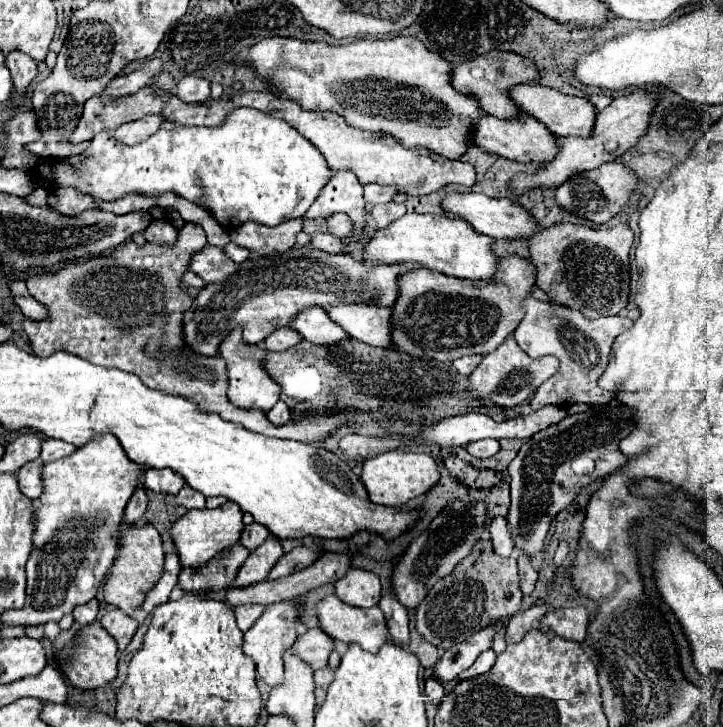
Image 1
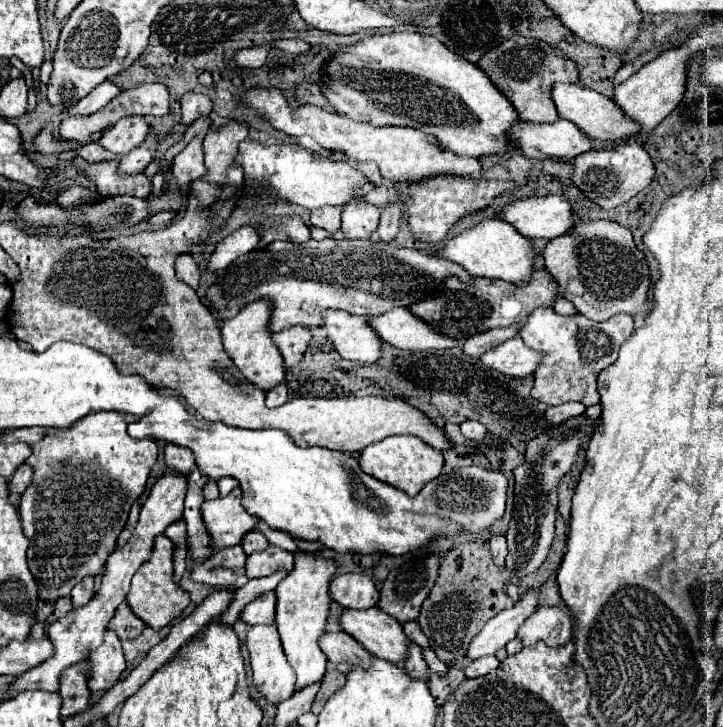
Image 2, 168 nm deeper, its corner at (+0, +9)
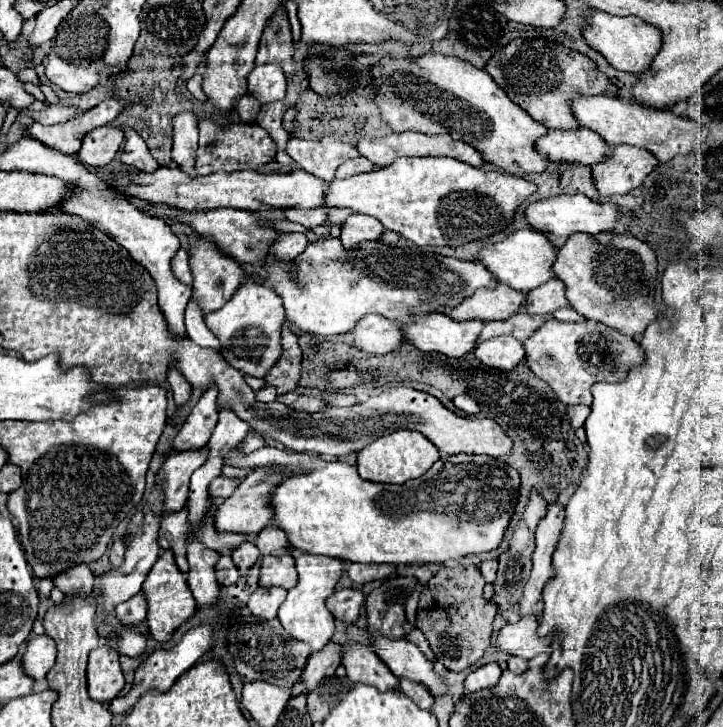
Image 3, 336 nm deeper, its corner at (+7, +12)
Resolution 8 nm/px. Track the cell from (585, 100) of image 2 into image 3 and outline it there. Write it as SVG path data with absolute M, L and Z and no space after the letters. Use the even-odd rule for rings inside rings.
M579 96L573 100L573 114L581 126L591 128L597 132L607 144L629 144L637 148L645 148L659 162L669 162L677 154L689 154L699 146L699 132L701 126L695 124L695 120L681 118L673 114L671 110L659 110L659 108L649 108L641 106L635 102L623 102L615 96Z

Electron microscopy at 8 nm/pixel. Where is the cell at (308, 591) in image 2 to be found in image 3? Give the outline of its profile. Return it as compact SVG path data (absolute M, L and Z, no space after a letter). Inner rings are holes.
M301 554L295 560L297 572L299 572L299 582L295 588L287 592L285 602L279 608L279 620L283 628L297 640L309 644L313 652L321 650L333 636L335 620L331 612L325 608L325 600L335 592L335 584L339 582L343 574L343 562L339 558L329 558L329 556L313 556L313 554Z

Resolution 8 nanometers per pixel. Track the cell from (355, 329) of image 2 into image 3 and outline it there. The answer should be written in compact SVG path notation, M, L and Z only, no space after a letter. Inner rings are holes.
M369 314L365 316L355 328L355 342L359 350L371 352L371 354L387 354L397 350L403 342L405 336L401 332L401 324L395 320L389 320L379 314Z

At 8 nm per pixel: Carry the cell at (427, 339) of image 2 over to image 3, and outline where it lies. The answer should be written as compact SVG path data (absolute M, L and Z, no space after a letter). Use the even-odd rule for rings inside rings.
M447 314L415 316L403 324L407 342L423 352L439 352L449 358L461 358L477 348L485 320L453 320Z

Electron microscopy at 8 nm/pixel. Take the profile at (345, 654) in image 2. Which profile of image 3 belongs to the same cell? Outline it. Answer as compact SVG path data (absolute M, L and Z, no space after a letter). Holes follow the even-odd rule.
M363 644L343 646L343 666L347 668L347 678L353 684L371 684L381 692L391 692L399 688L399 678L389 672L383 660Z

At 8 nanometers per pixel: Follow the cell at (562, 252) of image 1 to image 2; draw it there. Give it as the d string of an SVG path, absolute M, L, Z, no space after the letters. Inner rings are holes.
M590 219L590 221L578 221L574 223L572 231L568 235L554 237L542 251L542 257L546 261L546 269L552 275L552 279L558 283L558 293L574 303L576 311L586 315L592 321L604 321L616 313L630 313L636 315L638 311L646 311L644 303L648 297L650 277L648 277L648 265L644 255L636 249L630 229L622 227L616 221L608 219Z

